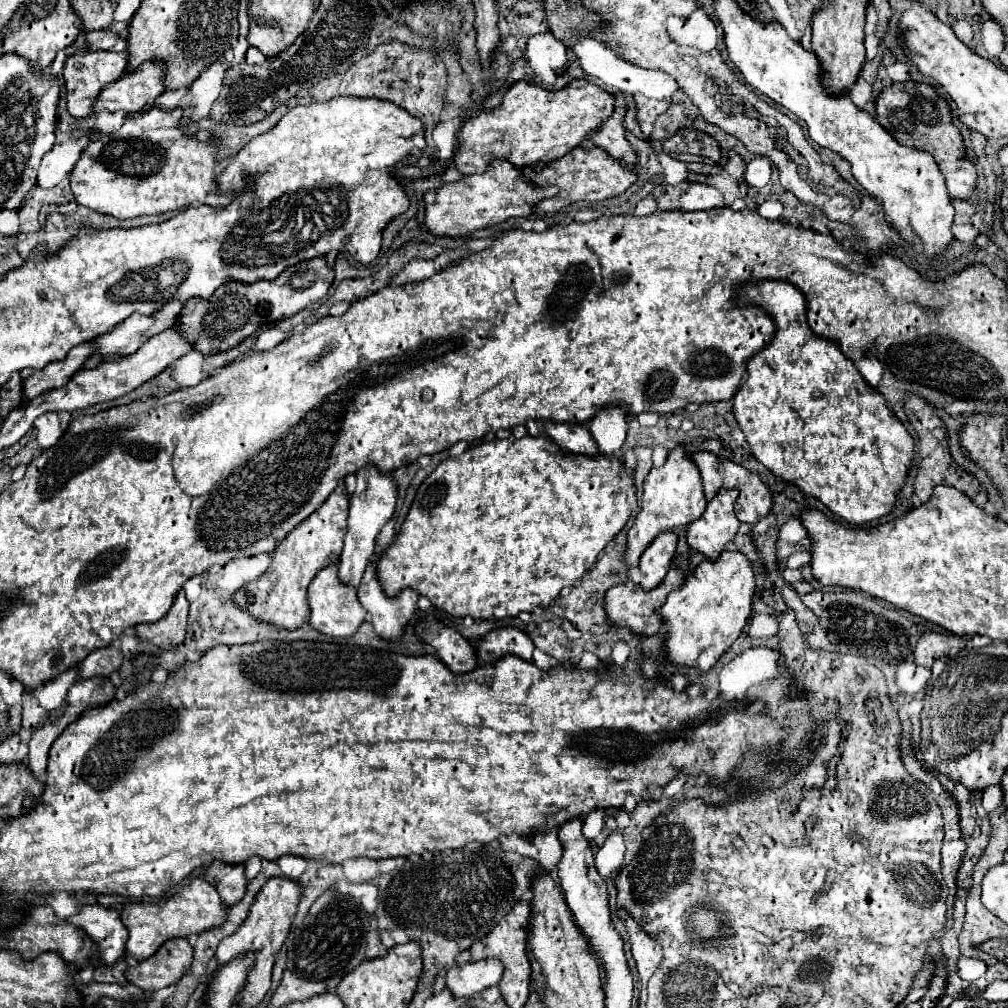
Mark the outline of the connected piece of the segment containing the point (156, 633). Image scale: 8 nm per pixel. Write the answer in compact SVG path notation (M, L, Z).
M178 591L170 611L156 623L136 625L136 633L140 639L148 639L162 649L172 649L184 641L188 623L188 601L184 591Z

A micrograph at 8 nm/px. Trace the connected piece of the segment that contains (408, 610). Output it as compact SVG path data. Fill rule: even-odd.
M376 547L374 557L370 559L362 583L358 587L358 599L370 613L370 621L380 637L398 639L408 623L408 619L416 611L418 593L414 589L402 589L396 595L386 595L378 577L376 577L376 557L380 555L380 547Z

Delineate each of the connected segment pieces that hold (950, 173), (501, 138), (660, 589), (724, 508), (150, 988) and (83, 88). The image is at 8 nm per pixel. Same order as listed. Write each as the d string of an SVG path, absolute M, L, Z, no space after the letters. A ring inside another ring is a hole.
M894 83L876 99L876 119L902 145L926 149L946 177L946 187L952 199L970 199L976 189L976 167L964 157L964 139L952 123L952 109L930 83Z
M574 79L560 91L548 91L544 87L538 87L538 85L532 85L526 81L518 81L506 91L500 107L496 107L492 111L480 111L476 117L468 119L462 125L462 129L460 129L462 145L460 145L458 153L454 155L454 163L462 175L484 173L494 159L506 159L520 169L532 167L534 171L542 171L548 163L562 159L564 155L572 153L576 147L590 147L592 145L590 137L612 115L612 111L614 111L614 95L606 93L604 89L600 89L598 85L594 85L586 79Z
M670 567L670 571L666 573L664 581L650 589L650 591L644 591L640 585L636 585L634 581L626 579L624 583L618 583L614 585L608 593L606 593L606 613L608 613L608 619L616 625L628 625L632 627L634 631L638 631L640 635L656 635L660 625L662 625L662 617L656 613L658 607L662 607L662 603L666 601L666 595L674 589L678 589L682 583L684 583L686 575L682 569L678 567Z
M738 489L720 491L706 507L704 515L688 525L686 539L688 545L706 555L706 559L718 559L720 553L732 543L738 533L740 521L734 513L734 503L738 499Z
M170 939L152 957L128 967L126 979L150 995L162 987L178 983L190 969L190 963L192 945L188 939Z
M84 51L76 53L66 61L64 67L64 79L66 79L66 99L68 99L68 111L72 117L88 117L94 109L94 101L98 93L108 85L118 81L128 67L128 53L116 53L116 51Z

